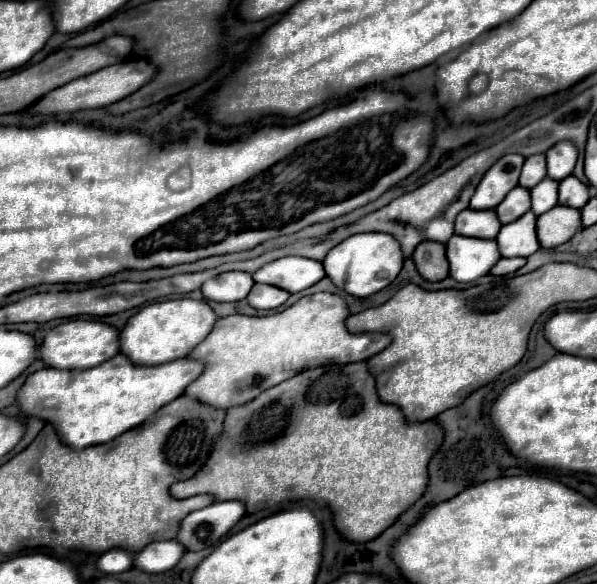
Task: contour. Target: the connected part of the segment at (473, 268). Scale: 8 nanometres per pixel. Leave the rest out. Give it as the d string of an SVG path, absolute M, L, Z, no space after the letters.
M453 235L445 247L449 259L449 277L461 283L469 283L483 275L489 275L489 271L501 259L495 239Z

